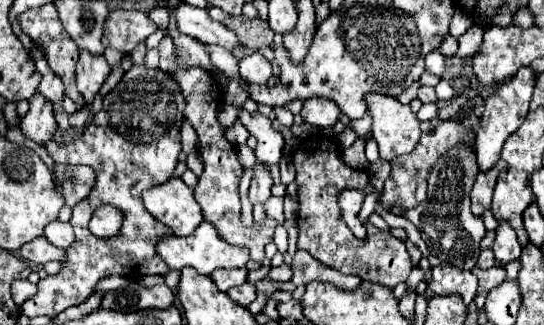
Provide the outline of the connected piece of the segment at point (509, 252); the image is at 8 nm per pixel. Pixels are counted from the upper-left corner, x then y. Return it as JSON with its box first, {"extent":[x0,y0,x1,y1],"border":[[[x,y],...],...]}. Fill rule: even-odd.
{"extent":[493,221,521,265],"border":[[[501,221],[495,229],[495,241],[493,241],[493,251],[495,251],[495,259],[505,265],[513,259],[517,259],[521,255],[521,245],[519,239],[513,231],[513,227],[507,221]]]}

